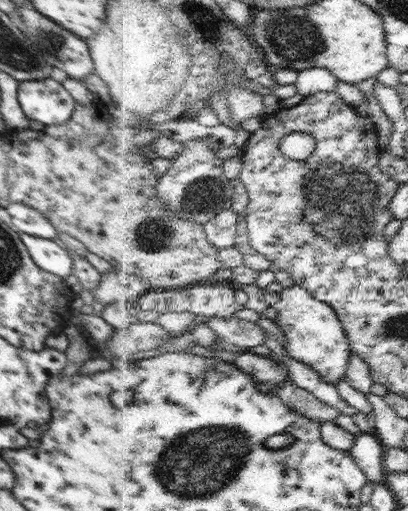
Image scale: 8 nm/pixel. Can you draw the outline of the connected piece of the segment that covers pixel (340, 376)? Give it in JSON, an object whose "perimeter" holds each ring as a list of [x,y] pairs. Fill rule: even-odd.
{"perimeter":[[[294,284],[280,293],[281,299],[274,305],[278,311],[276,324],[287,337],[285,349],[292,357],[311,366],[326,382],[338,387],[348,375],[353,359],[353,345],[346,333],[344,322],[329,302],[322,301],[307,287]]]}

